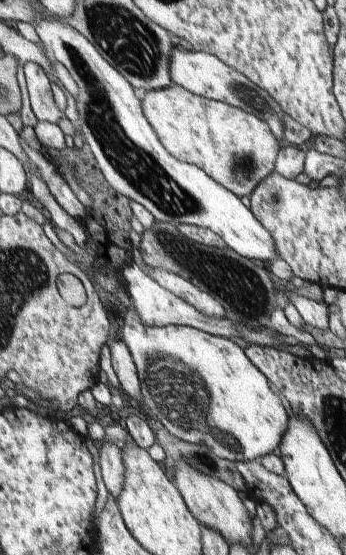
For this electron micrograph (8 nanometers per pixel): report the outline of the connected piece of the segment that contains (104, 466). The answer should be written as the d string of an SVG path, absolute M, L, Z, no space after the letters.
M112 442L99 443L100 451L100 468L103 483L107 488L108 493L116 499L123 491L123 484L125 479L124 474L124 459L122 449Z

